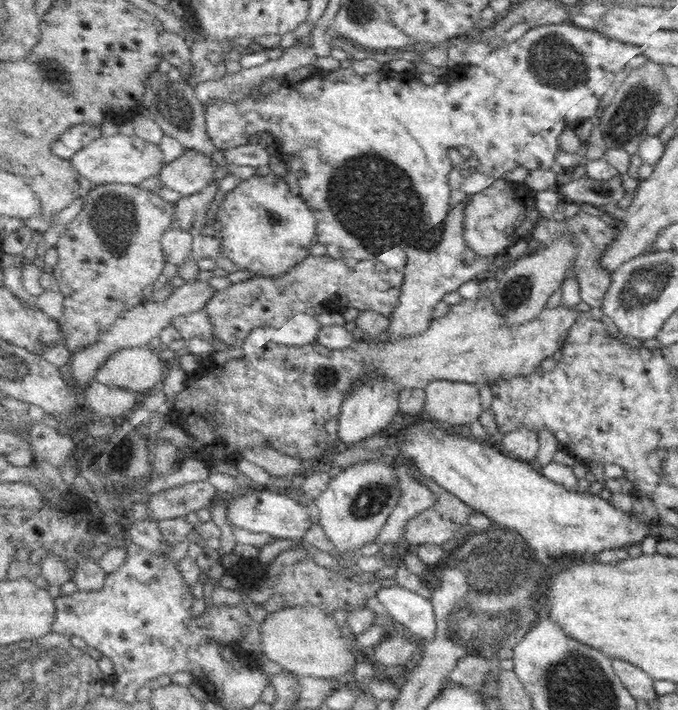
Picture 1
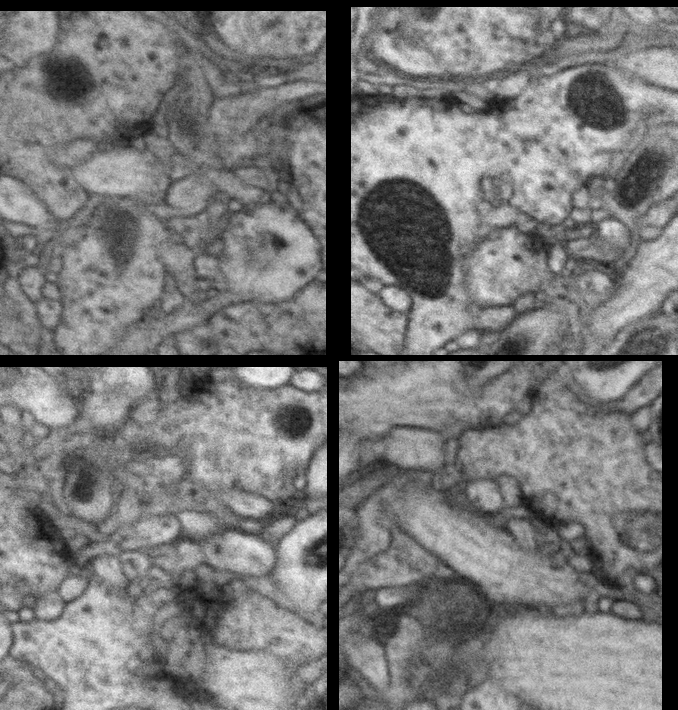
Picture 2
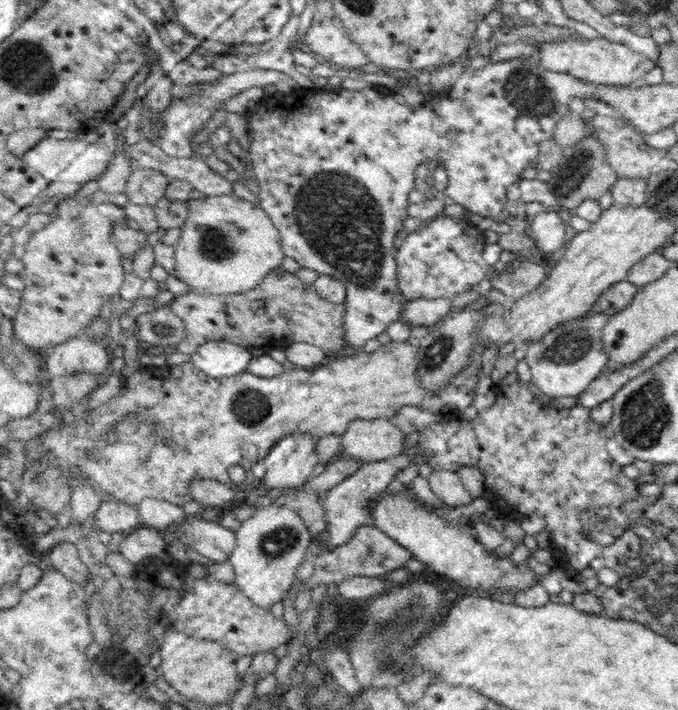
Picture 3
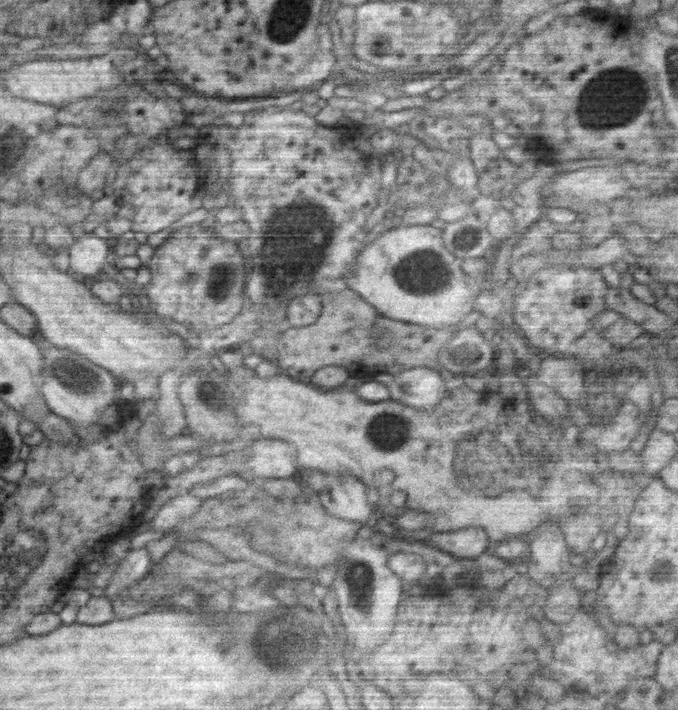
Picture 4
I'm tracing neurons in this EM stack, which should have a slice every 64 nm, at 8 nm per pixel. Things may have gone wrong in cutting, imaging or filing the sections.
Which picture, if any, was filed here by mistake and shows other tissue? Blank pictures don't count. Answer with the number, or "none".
none

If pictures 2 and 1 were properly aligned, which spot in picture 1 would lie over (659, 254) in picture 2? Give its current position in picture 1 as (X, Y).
(649, 193)

